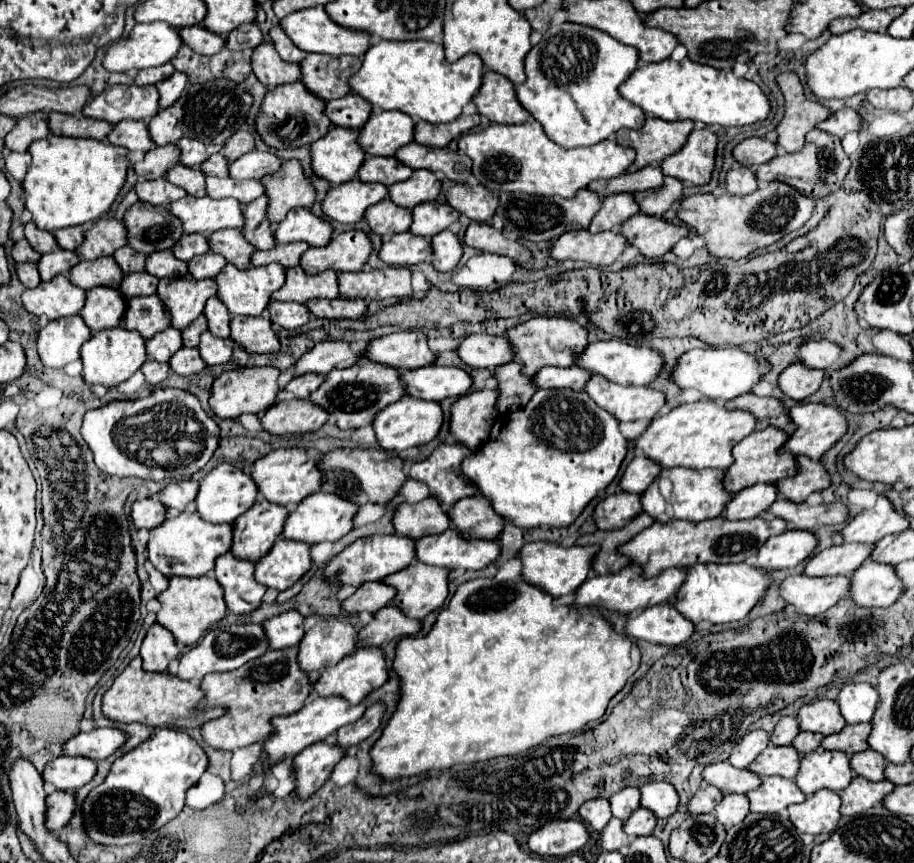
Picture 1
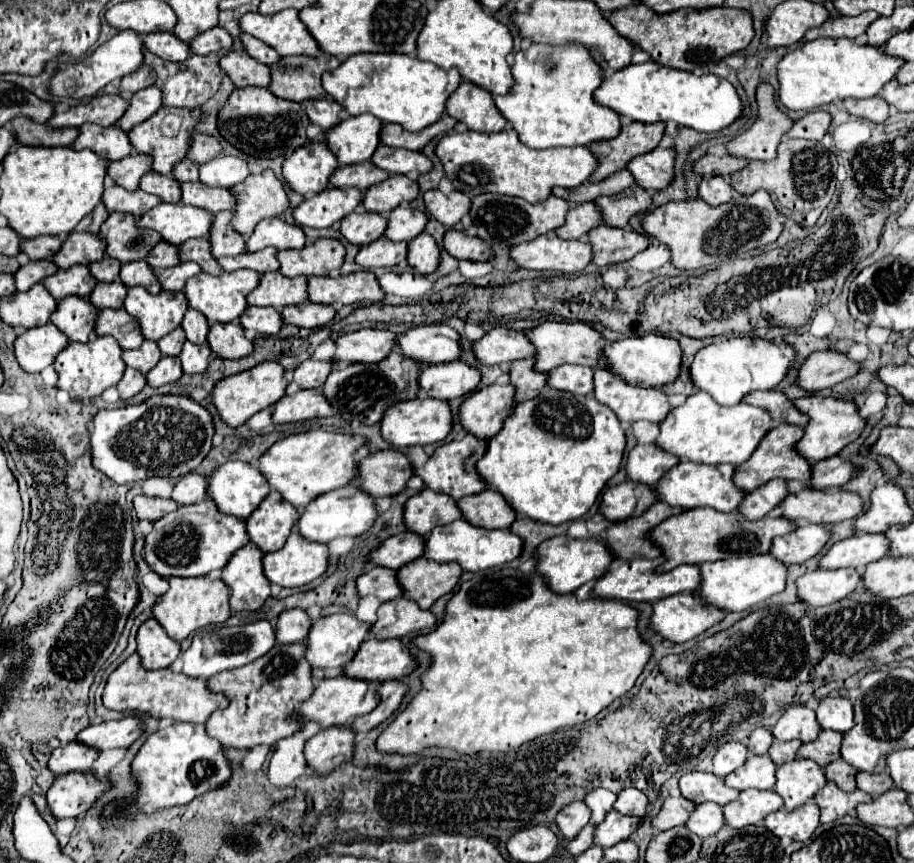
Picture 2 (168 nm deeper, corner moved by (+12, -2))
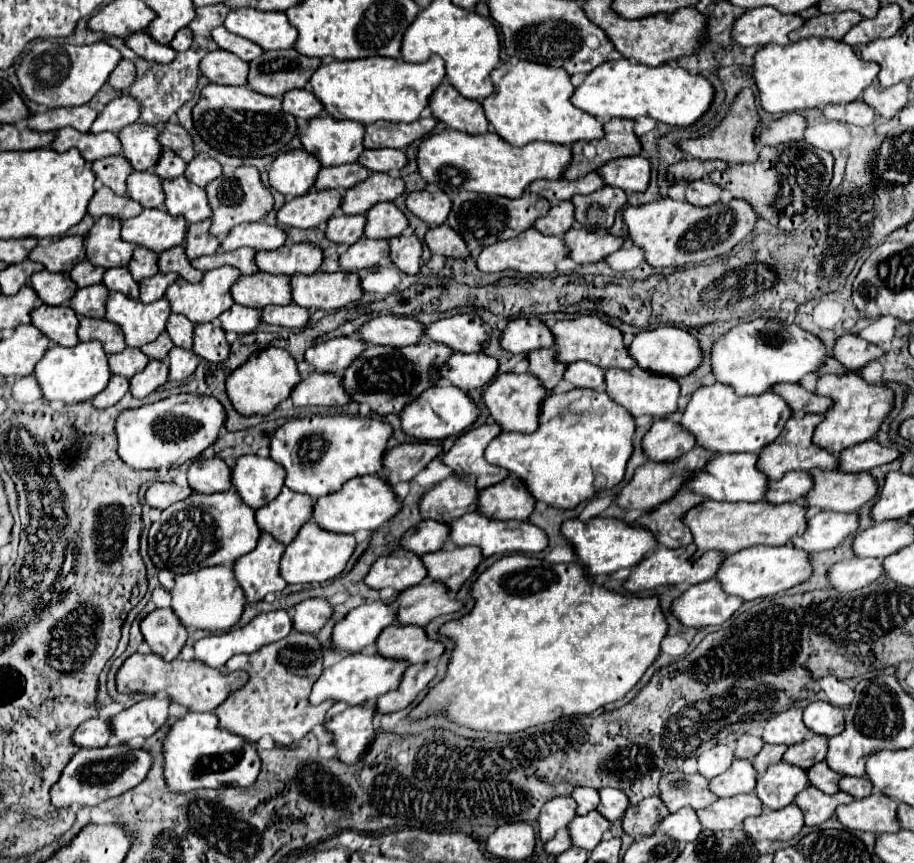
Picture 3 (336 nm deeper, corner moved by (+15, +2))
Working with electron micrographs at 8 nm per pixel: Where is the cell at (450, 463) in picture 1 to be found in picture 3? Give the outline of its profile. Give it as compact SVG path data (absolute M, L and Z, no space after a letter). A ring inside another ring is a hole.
M484 424L480 428L468 430L456 440L454 448L444 454L444 464L448 464L454 474L476 474L480 490L502 482L510 472L502 466L494 466L484 460L486 446L500 432L502 428L498 424Z

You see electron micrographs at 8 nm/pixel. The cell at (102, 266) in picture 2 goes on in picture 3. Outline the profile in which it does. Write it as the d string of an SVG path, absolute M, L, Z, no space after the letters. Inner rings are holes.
M88 260L76 264L76 266L70 270L70 278L76 282L78 288L86 288L86 286L100 284L100 282L102 282L102 274L104 274L104 268L92 266Z

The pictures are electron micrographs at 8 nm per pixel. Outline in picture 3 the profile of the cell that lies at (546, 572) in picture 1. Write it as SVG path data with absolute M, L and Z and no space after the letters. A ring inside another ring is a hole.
M578 518L566 520L562 524L562 534L570 540L570 544L576 548L576 556L584 564L588 576L600 576L600 574L612 574L620 568L634 568L650 550L658 546L654 534L644 526L634 526L618 518L590 518L588 522L580 522Z

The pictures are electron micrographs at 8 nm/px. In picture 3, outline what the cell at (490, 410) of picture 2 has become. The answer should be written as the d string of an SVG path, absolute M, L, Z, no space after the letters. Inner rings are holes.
M526 372L526 374L500 374L484 392L484 404L490 410L492 418L496 420L496 424L502 426L504 432L512 430L512 432L534 432L538 428L538 418L540 418L540 408L542 402L546 398L546 388L540 384L540 380Z

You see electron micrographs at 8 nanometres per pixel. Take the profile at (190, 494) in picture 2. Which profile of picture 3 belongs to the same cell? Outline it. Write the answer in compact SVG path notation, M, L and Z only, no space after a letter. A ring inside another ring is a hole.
M218 456L208 460L198 458L188 468L188 484L192 486L194 492L202 492L202 494L224 492L232 488L230 474L232 474L230 466Z

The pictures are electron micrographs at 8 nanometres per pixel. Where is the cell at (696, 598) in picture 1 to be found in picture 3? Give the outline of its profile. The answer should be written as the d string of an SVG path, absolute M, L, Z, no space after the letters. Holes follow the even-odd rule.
M792 544L770 548L770 546L752 546L746 550L740 550L732 556L728 556L718 570L716 578L724 586L728 594L740 596L742 600L754 600L754 598L764 598L772 596L778 592L784 592L796 584L806 582L812 576L812 564L810 564L810 554L804 550L794 548Z

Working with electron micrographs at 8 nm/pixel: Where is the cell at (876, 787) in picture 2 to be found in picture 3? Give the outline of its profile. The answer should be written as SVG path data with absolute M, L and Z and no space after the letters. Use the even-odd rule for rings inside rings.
M840 778L838 788L840 788L840 792L846 792L846 794L854 796L856 800L872 794L872 786L868 786L866 778Z

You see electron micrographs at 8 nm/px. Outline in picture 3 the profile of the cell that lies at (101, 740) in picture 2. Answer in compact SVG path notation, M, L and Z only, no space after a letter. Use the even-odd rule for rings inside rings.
M144 698L112 718L112 730L118 742L130 742L136 736L150 738L168 720L168 698Z

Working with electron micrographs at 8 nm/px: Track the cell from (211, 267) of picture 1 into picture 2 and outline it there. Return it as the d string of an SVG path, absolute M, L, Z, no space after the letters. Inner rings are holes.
M183 262L175 268L167 268L167 270L159 272L159 280L163 284L163 290L175 292L175 290L183 290L185 282L197 274L201 274L201 268L195 262Z

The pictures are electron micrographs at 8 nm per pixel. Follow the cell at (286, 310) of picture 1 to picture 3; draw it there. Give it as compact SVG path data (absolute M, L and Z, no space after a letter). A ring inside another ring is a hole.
M234 304L230 310L220 314L220 324L226 332L248 334L248 332L254 332L256 326L260 324L260 312L256 308Z

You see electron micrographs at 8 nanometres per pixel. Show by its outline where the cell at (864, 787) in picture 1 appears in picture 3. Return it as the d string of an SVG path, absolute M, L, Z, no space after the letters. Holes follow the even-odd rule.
M806 786L804 792L800 792L794 798L794 804L802 810L806 826L818 826L824 820L832 818L834 810L840 804L850 804L852 800L854 798L844 792L836 792L836 794L828 796L828 794L820 794L820 790L816 790L814 786Z

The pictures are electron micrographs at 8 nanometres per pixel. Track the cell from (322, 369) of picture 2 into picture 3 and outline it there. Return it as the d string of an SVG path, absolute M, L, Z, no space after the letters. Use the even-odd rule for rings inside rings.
M338 336L306 350L306 360L314 364L318 372L342 374L364 352L364 348L366 342L358 336Z

